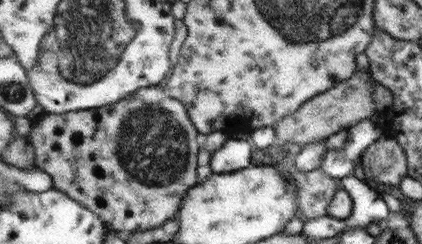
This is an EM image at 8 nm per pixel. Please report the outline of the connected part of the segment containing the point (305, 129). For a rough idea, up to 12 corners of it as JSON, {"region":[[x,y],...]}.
{"region":[[357,68],[275,125],[280,145],[309,145],[376,113]]}

